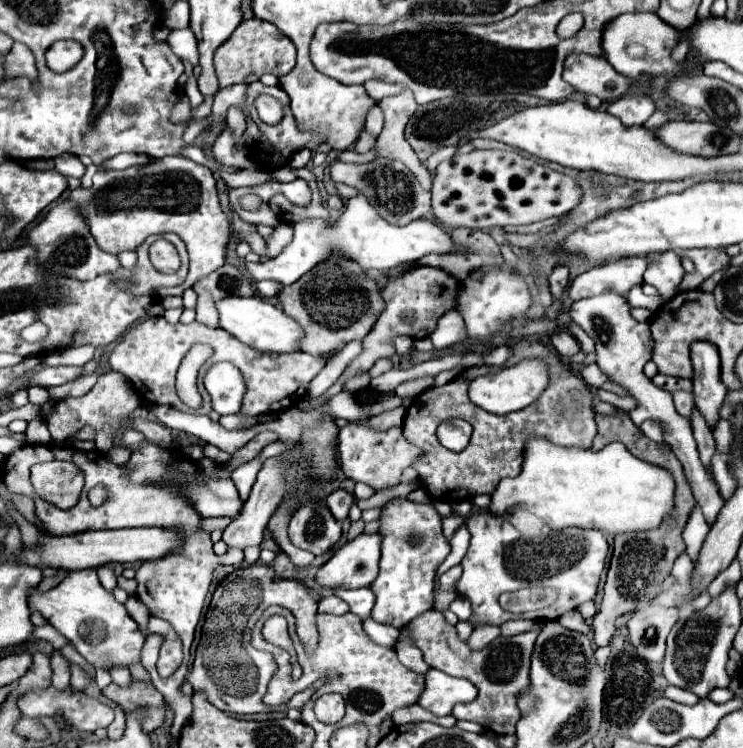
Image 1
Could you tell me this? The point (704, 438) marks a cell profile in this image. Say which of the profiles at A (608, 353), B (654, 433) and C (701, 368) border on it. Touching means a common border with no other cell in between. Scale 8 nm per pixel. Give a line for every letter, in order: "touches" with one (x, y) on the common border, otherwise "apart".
A: touches (697, 449)
B: apart
C: touches (704, 419)

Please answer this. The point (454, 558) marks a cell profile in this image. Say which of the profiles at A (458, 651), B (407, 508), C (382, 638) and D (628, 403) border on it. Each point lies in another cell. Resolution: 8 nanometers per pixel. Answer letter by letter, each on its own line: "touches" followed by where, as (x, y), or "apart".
A: apart
B: touches (440, 564)
C: apart
D: apart

